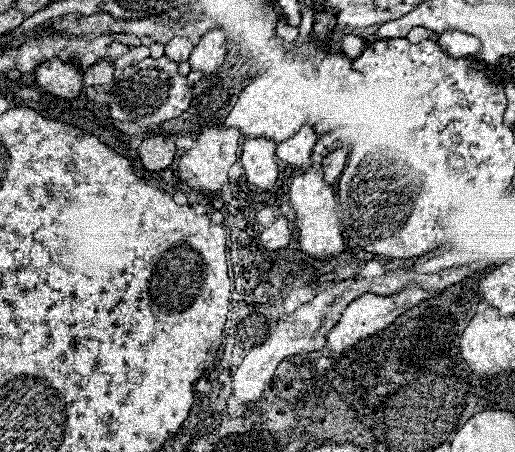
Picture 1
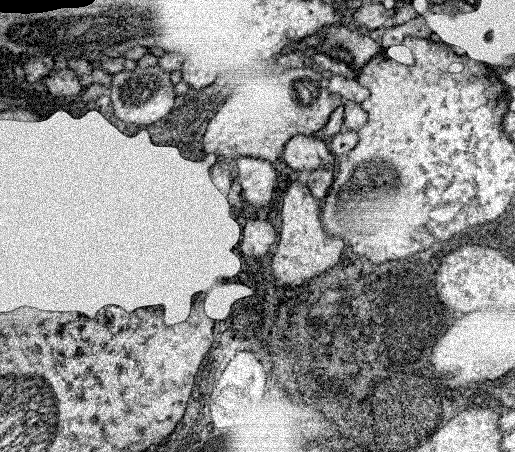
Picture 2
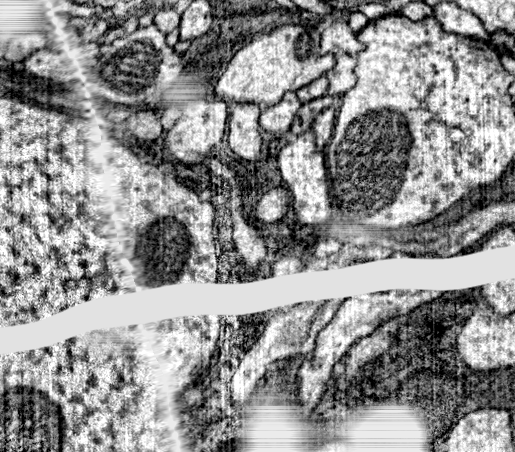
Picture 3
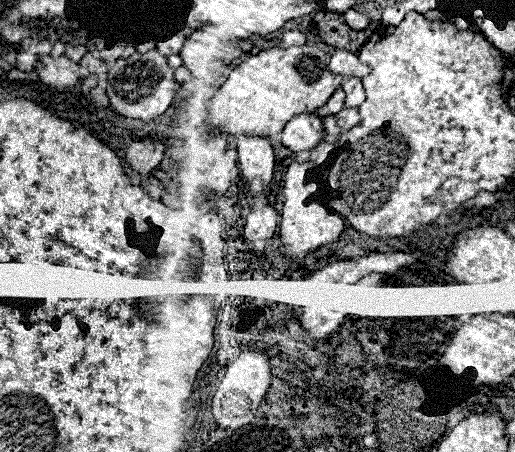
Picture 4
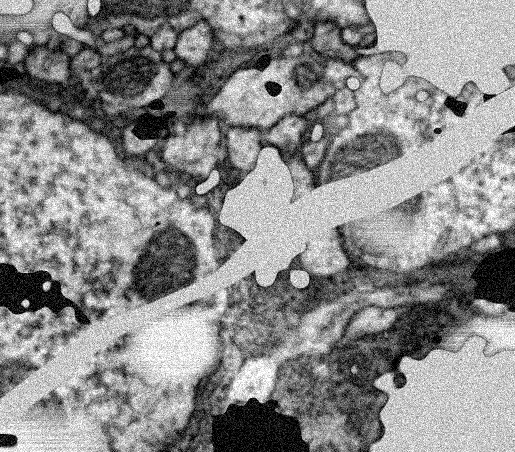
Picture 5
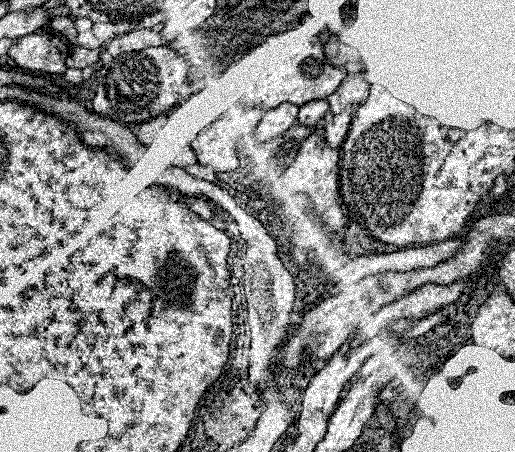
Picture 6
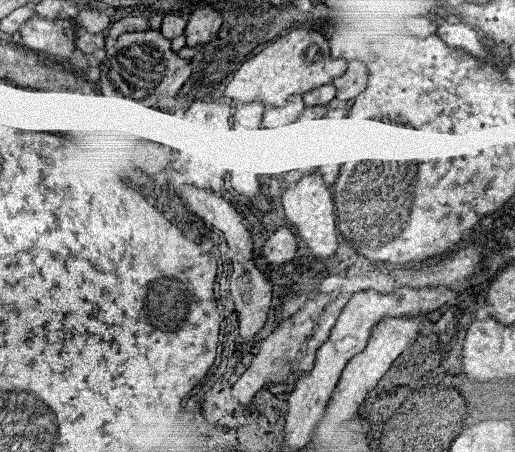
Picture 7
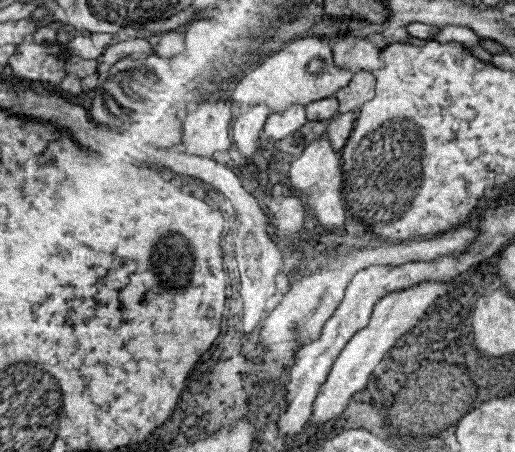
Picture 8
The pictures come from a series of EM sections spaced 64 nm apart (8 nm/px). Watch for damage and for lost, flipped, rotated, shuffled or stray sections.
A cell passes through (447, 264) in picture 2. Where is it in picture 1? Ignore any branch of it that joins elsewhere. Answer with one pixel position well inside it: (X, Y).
(507, 287)

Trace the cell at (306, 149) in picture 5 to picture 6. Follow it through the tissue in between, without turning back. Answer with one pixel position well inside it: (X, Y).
(336, 132)

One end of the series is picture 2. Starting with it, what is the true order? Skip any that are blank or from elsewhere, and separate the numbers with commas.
2, 4, 5, 1, 3, 7, 8, 6

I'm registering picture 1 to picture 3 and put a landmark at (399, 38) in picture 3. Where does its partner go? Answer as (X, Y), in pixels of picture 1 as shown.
(399, 64)

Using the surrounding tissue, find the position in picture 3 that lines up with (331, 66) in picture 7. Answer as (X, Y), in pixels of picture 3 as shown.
(323, 55)

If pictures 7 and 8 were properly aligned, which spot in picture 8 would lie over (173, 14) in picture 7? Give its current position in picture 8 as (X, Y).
(168, 35)

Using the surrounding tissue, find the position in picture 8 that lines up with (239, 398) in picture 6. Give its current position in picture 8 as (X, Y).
(227, 369)

